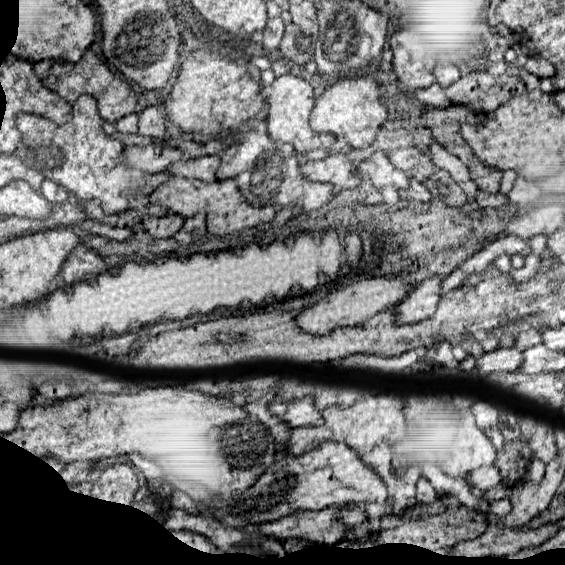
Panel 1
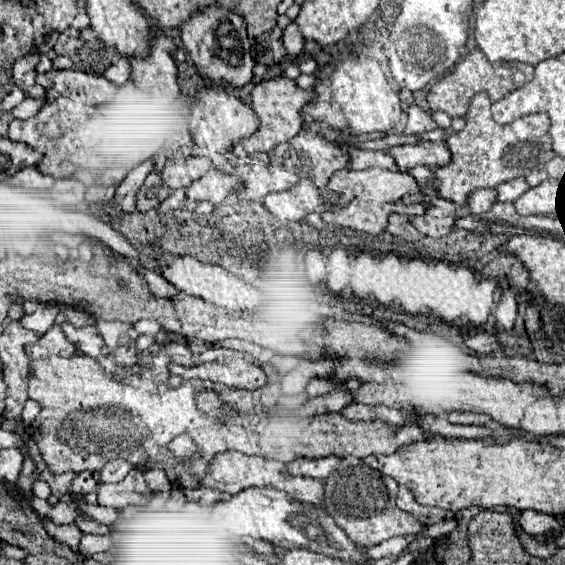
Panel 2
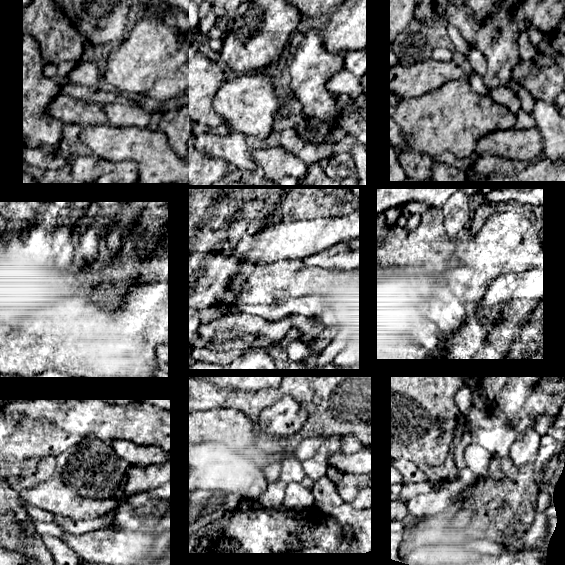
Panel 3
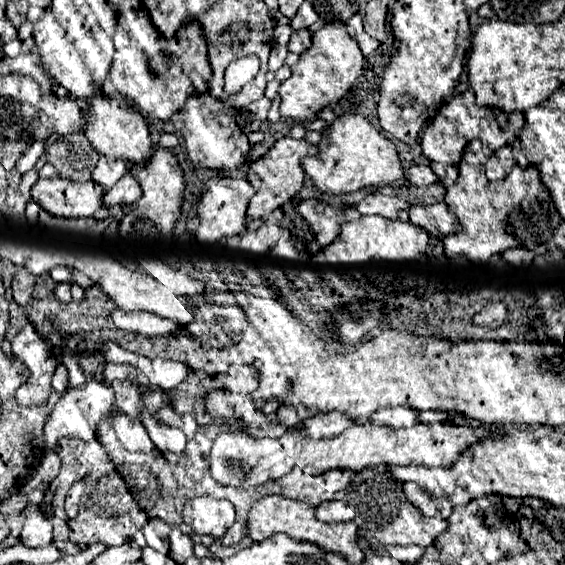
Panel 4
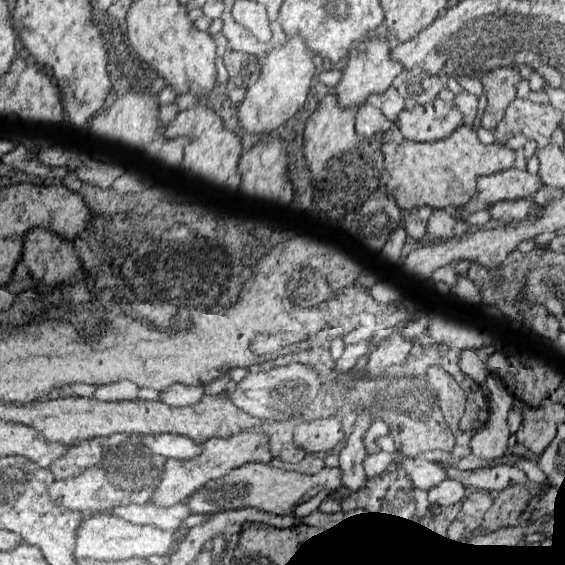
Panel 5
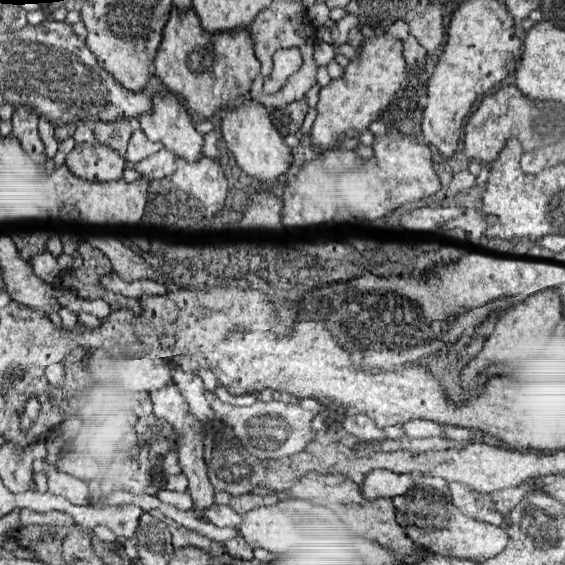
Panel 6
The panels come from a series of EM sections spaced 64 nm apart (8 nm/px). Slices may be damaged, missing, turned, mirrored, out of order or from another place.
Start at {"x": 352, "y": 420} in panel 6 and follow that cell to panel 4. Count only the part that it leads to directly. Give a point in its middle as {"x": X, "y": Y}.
{"x": 323, "y": 426}

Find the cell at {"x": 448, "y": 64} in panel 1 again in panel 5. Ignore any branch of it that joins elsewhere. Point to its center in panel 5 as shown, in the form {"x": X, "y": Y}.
{"x": 391, "y": 104}

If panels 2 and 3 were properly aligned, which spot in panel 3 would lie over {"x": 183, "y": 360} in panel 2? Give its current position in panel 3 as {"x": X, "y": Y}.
{"x": 286, "y": 329}

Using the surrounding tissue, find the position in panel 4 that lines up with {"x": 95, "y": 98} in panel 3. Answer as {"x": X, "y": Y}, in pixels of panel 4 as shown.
{"x": 407, "y": 194}

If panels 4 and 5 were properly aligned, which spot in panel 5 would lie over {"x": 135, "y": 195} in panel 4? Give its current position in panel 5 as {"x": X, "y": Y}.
{"x": 361, "y": 127}

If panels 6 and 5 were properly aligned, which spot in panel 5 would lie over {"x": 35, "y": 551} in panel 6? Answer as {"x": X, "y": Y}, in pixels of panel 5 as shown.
{"x": 513, "y": 513}

